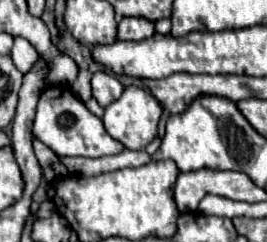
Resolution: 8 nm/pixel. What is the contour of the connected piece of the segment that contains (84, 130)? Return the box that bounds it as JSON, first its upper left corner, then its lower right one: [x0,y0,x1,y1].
[34,87,124,157]

